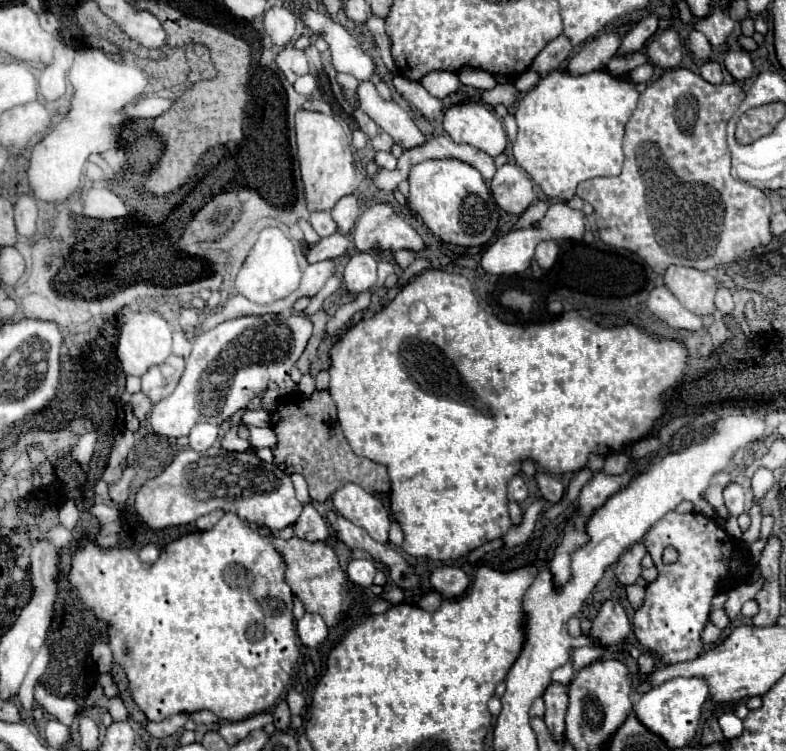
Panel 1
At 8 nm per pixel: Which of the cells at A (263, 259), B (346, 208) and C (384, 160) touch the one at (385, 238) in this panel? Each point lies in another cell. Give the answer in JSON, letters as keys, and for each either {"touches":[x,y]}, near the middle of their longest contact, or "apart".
{"A":"apart","B":{"touches":[354,225]},"C":"apart"}

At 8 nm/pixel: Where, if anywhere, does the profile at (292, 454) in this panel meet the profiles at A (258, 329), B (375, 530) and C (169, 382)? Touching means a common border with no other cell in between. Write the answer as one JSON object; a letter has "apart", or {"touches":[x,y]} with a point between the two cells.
{"A":{"touches":[290,397]},"B":{"touches":[357,485]},"C":"apart"}

